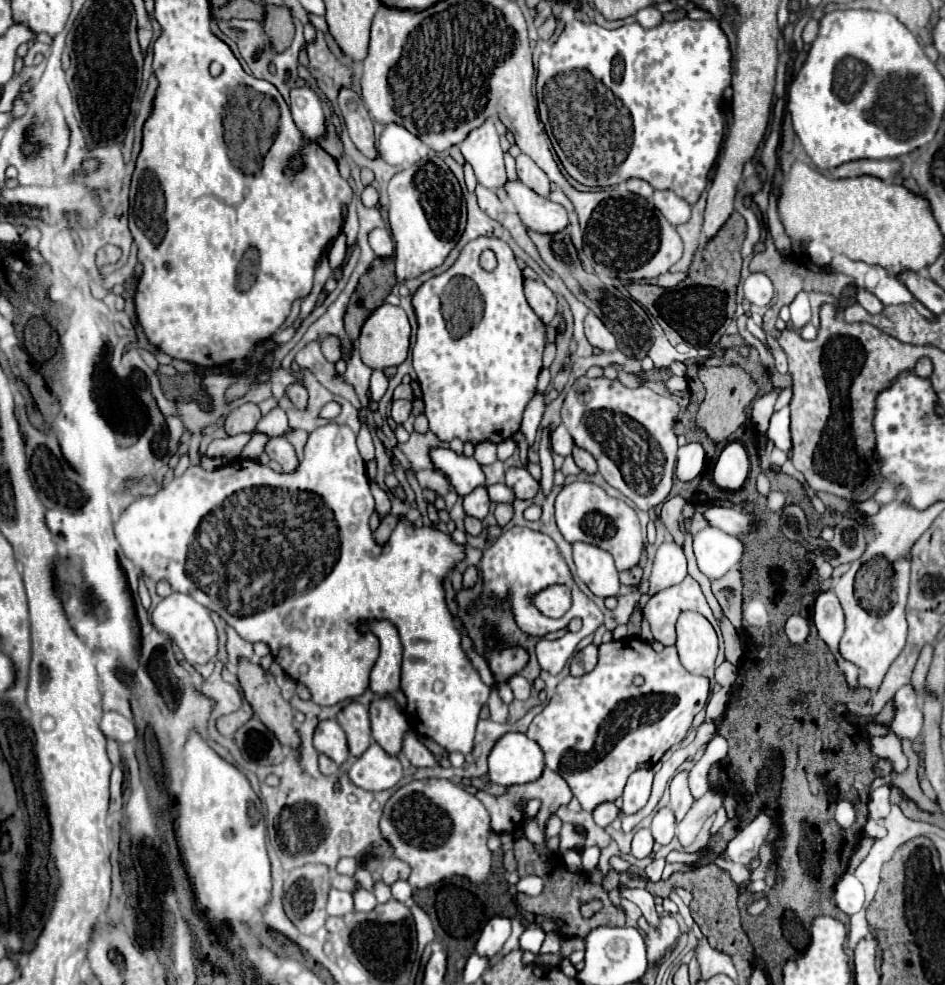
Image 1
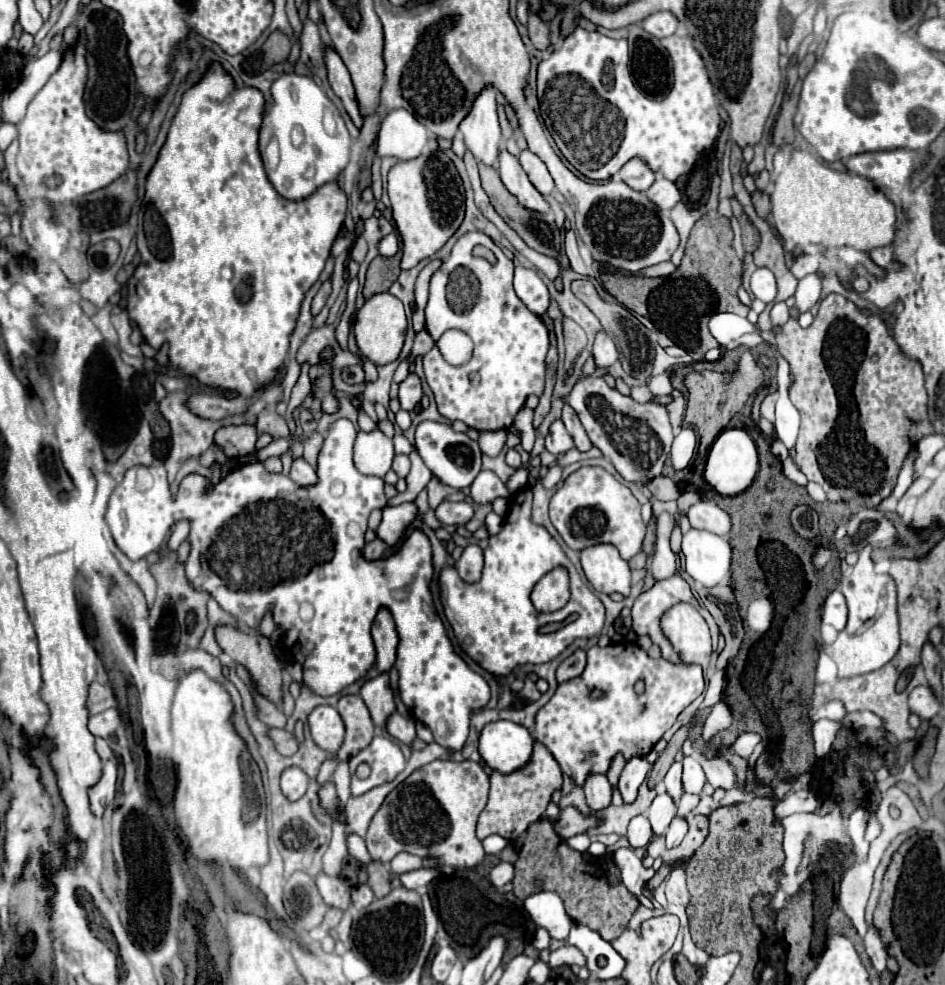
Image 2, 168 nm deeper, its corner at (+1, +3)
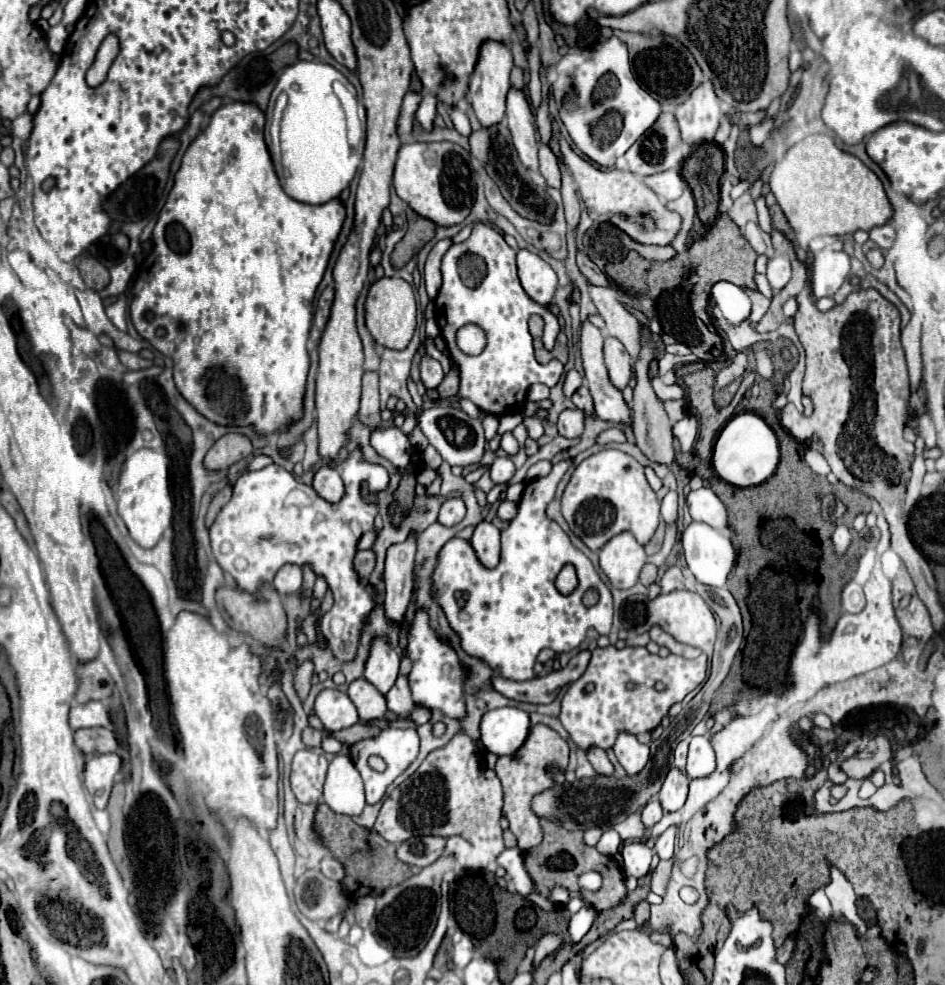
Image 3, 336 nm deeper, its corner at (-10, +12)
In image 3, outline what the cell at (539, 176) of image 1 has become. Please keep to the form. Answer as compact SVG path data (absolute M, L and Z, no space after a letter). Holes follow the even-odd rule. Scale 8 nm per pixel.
M541 145L539 149L539 171L545 177L549 187L555 187L555 189L561 187L561 171L557 165L557 157L549 149L549 145Z

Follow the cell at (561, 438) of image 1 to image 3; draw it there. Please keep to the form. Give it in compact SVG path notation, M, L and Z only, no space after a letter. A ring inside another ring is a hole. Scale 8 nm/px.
M565 409L559 415L557 427L559 427L559 435L567 437L567 439L577 439L583 433L583 417L585 413L579 409Z

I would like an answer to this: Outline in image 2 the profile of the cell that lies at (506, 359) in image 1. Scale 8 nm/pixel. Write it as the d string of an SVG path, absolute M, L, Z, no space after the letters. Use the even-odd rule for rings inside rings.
M468 232L462 238L458 238L458 242L452 248L452 254L448 256L448 260L442 262L442 266L434 272L430 280L426 330L432 336L432 340L438 340L446 330L454 328L466 332L474 342L474 352L466 366L448 364L436 346L422 356L426 382L434 392L438 412L448 422L462 420L468 428L474 428L478 432L508 430L516 414L524 408L526 398L530 394L540 396L544 390L544 370L546 370L544 358L548 352L548 330L544 322L536 314L532 314L524 306L524 302L516 296L512 280L514 280L512 260L506 258L502 248L496 246L496 242L482 232ZM476 244L490 248L496 254L498 262L492 266L488 260L474 256L472 248ZM450 274L462 276L458 290L462 294L460 306L468 306L464 308L464 312L454 312L458 310L458 300L454 300L454 278L450 278Z

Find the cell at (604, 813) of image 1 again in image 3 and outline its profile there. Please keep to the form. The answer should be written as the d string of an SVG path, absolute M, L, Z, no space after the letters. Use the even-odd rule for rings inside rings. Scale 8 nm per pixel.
M591 745L591 747L587 749L587 759L589 759L589 763L593 765L593 769L595 769L597 773L615 773L615 769L613 769L613 765L611 765L605 749Z

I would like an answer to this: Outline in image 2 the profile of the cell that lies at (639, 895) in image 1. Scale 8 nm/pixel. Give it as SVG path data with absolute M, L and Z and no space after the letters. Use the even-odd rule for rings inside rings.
M618 848L612 852L612 862L620 868L622 884L630 890L634 898L642 894L642 886L656 874L653 868L644 868L642 860L634 854L632 848Z

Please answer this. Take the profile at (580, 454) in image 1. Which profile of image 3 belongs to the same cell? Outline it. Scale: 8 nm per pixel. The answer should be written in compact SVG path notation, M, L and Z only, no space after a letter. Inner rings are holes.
M583 385L583 387L579 387L575 393L573 393L573 403L575 403L575 407L577 409L581 409L581 411L585 411L585 413L593 413L593 399L591 399L591 393L589 393L589 389Z

